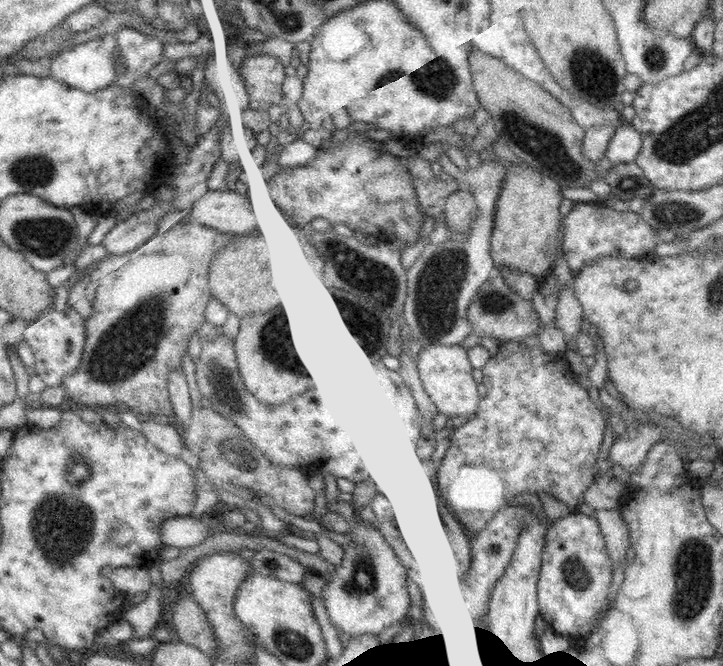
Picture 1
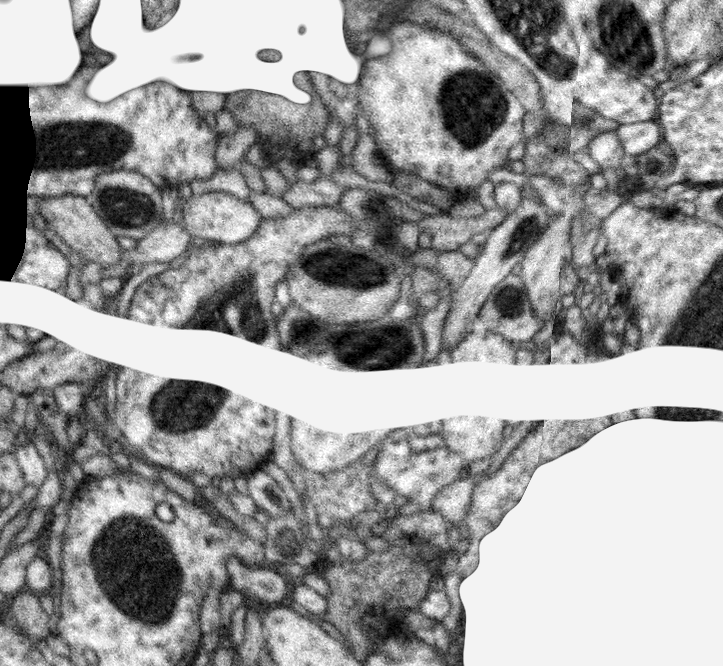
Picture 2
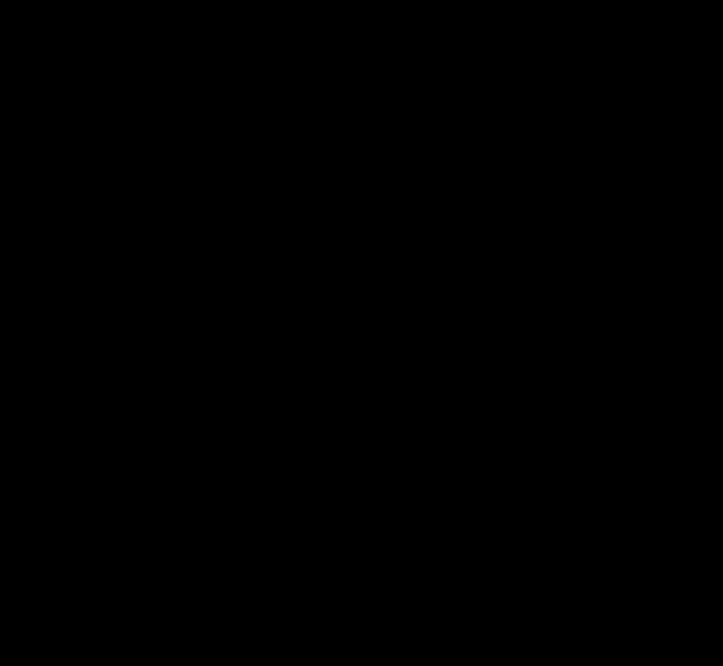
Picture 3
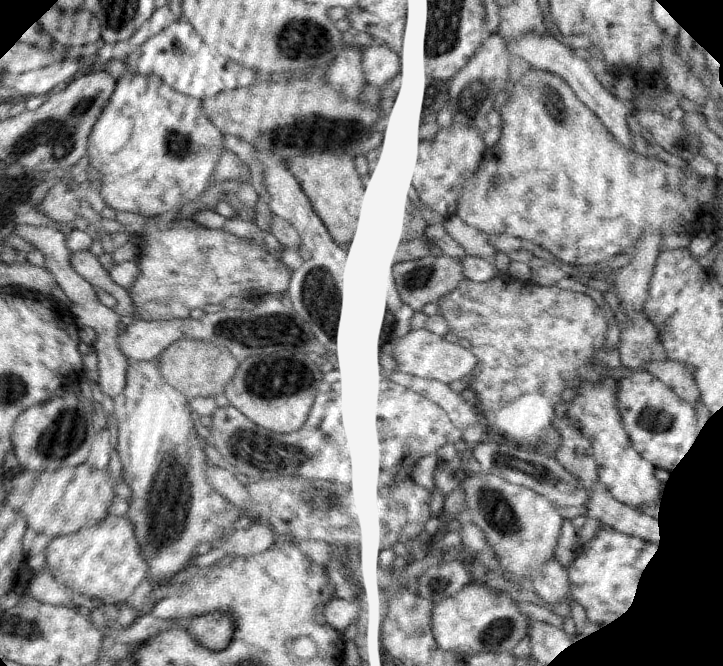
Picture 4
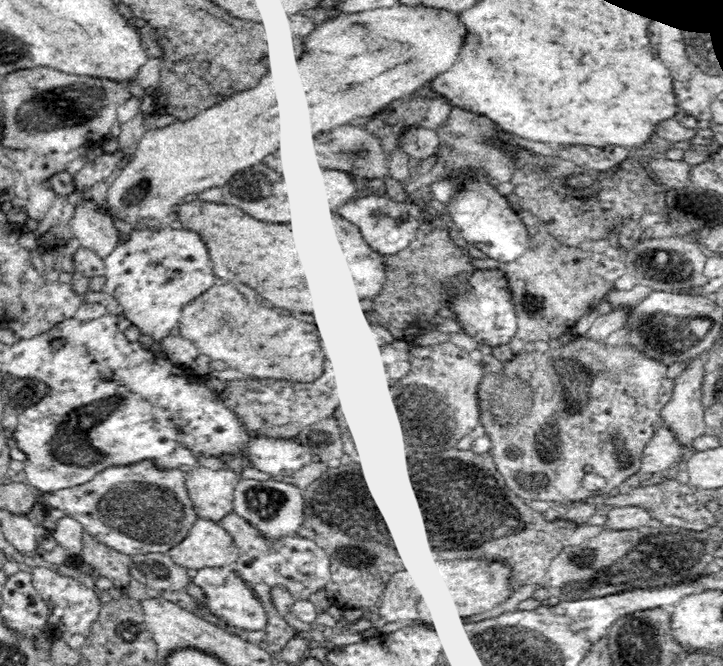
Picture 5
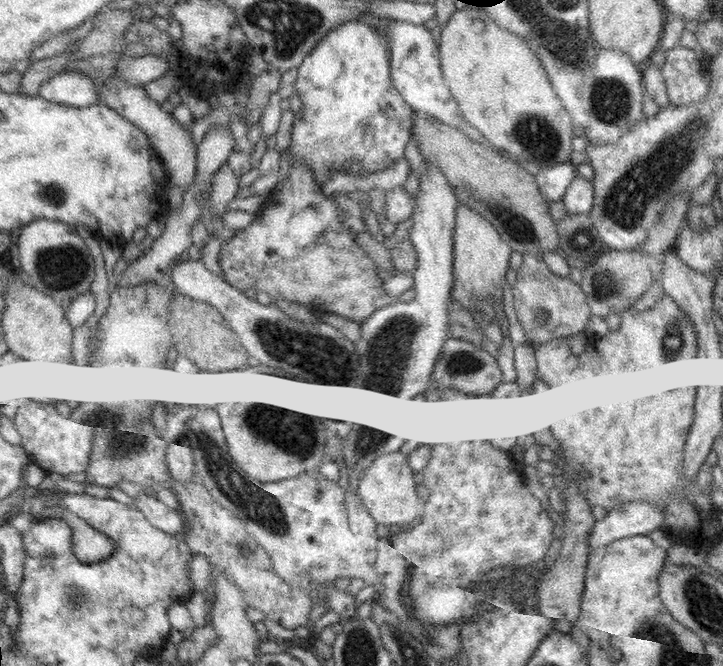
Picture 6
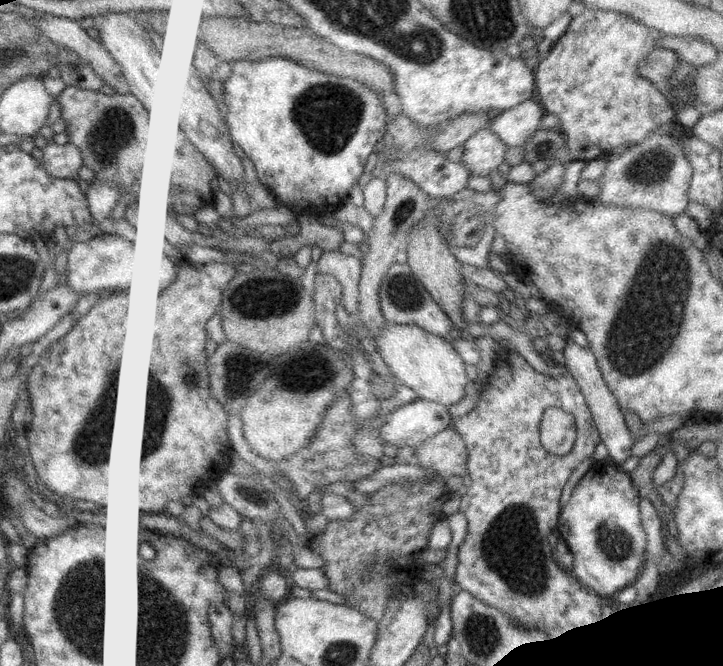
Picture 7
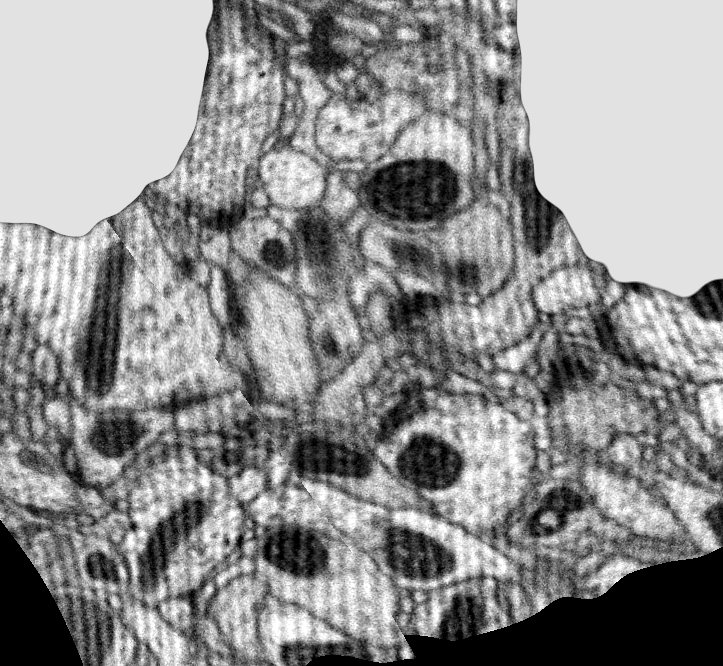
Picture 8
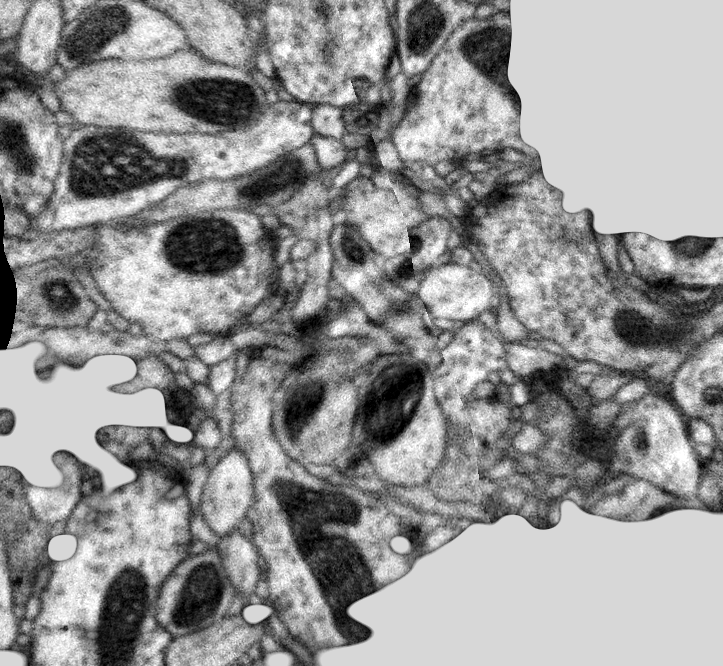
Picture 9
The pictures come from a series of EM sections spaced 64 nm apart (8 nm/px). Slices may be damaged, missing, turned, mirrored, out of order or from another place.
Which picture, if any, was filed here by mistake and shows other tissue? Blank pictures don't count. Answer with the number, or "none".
5

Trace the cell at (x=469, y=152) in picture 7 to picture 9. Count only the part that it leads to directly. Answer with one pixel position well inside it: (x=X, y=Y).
(x=331, y=153)

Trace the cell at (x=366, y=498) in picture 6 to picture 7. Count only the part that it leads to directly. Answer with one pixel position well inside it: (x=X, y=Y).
(x=431, y=365)

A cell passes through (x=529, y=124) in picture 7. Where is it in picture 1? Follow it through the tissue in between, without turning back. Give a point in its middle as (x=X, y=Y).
(x=625, y=146)

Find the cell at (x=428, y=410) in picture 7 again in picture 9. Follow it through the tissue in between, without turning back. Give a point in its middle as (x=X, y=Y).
(x=475, y=350)

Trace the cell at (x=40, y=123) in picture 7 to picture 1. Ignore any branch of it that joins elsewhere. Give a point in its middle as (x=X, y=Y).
(x=89, y=66)

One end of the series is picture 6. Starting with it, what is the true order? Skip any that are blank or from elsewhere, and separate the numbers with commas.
6, 4, 1, 8, 9, 2, 7

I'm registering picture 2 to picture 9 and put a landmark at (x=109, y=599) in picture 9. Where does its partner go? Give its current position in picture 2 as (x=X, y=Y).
(x=102, y=127)

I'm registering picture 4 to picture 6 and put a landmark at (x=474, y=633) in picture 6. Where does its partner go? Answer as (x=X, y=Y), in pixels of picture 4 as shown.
(x=570, y=419)

